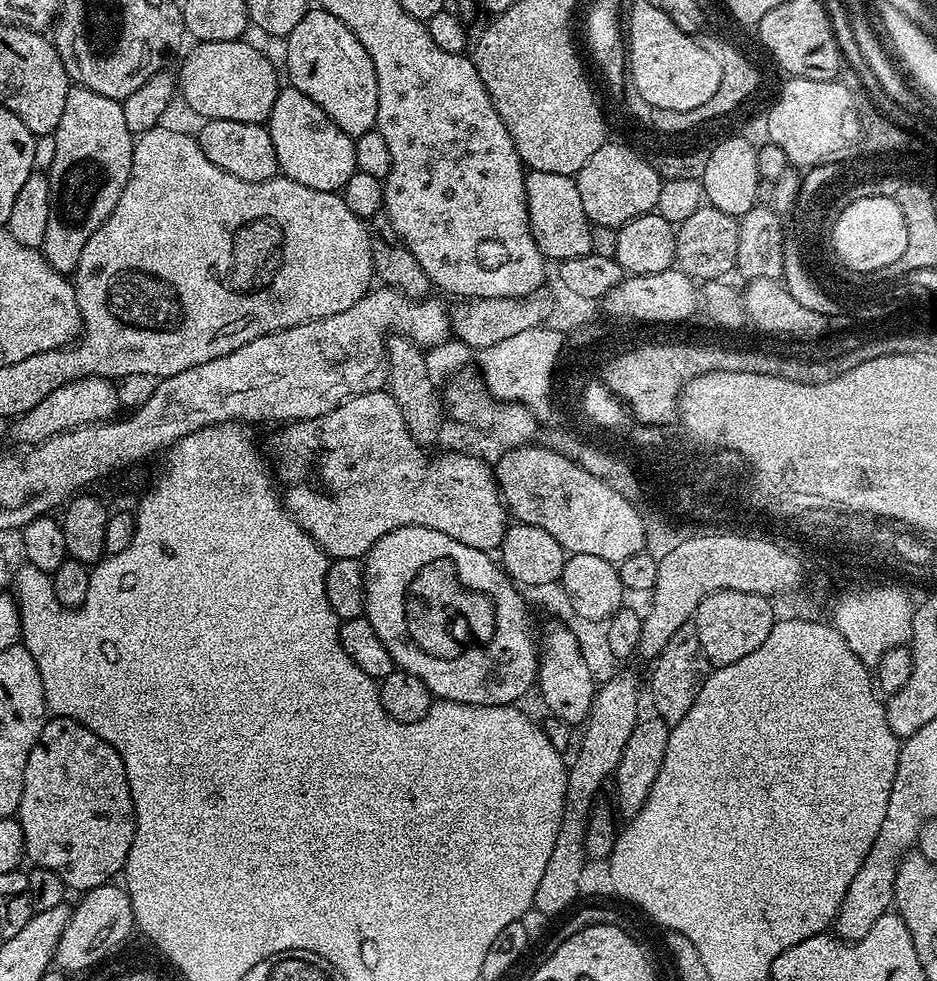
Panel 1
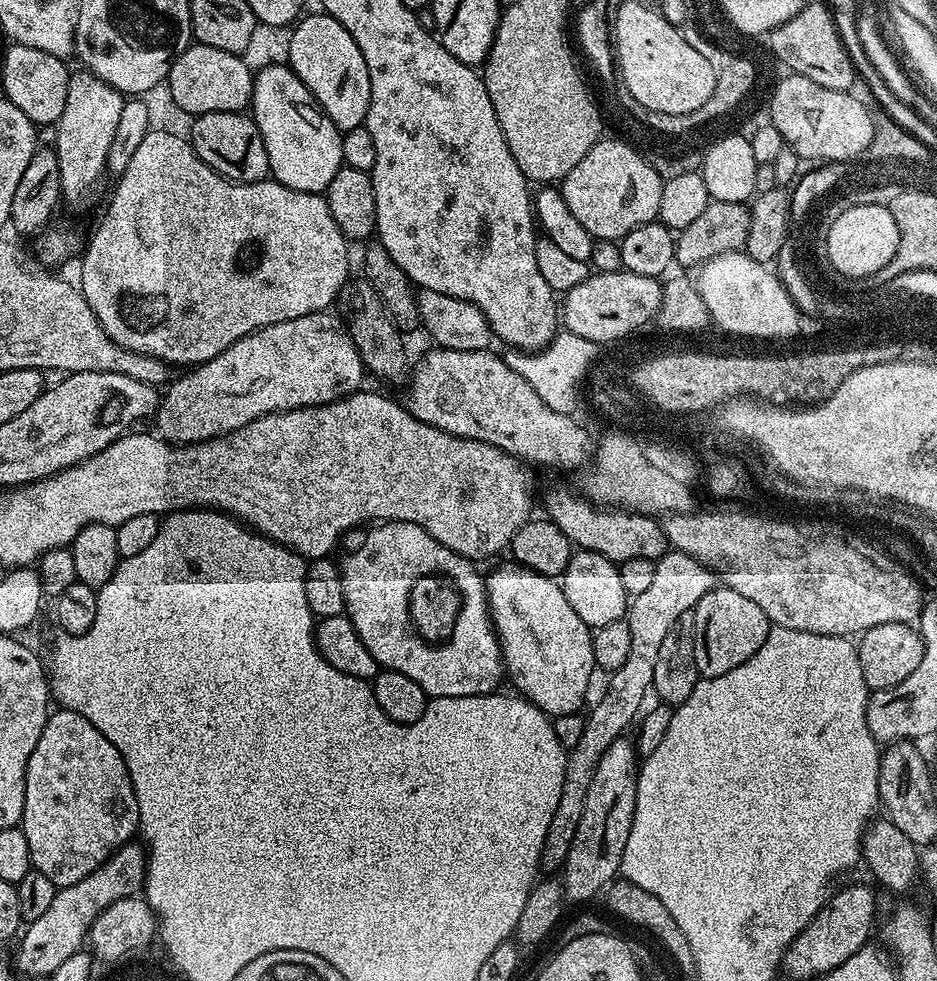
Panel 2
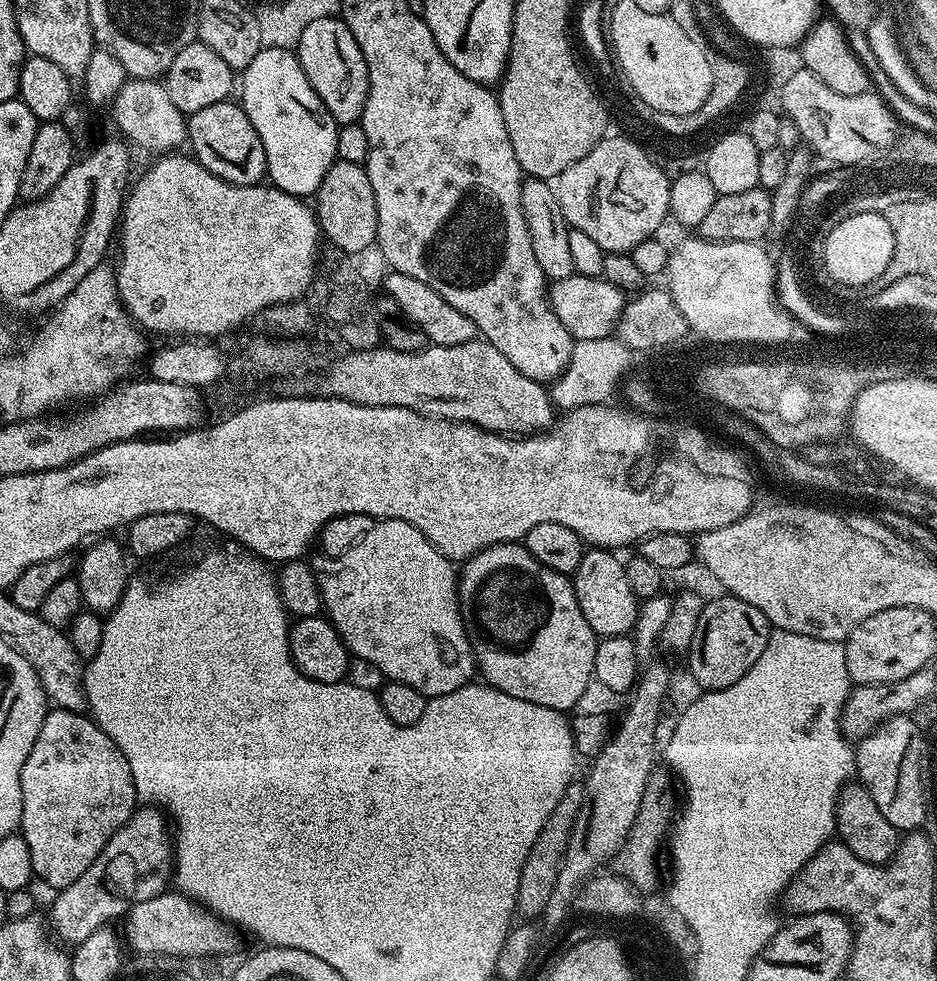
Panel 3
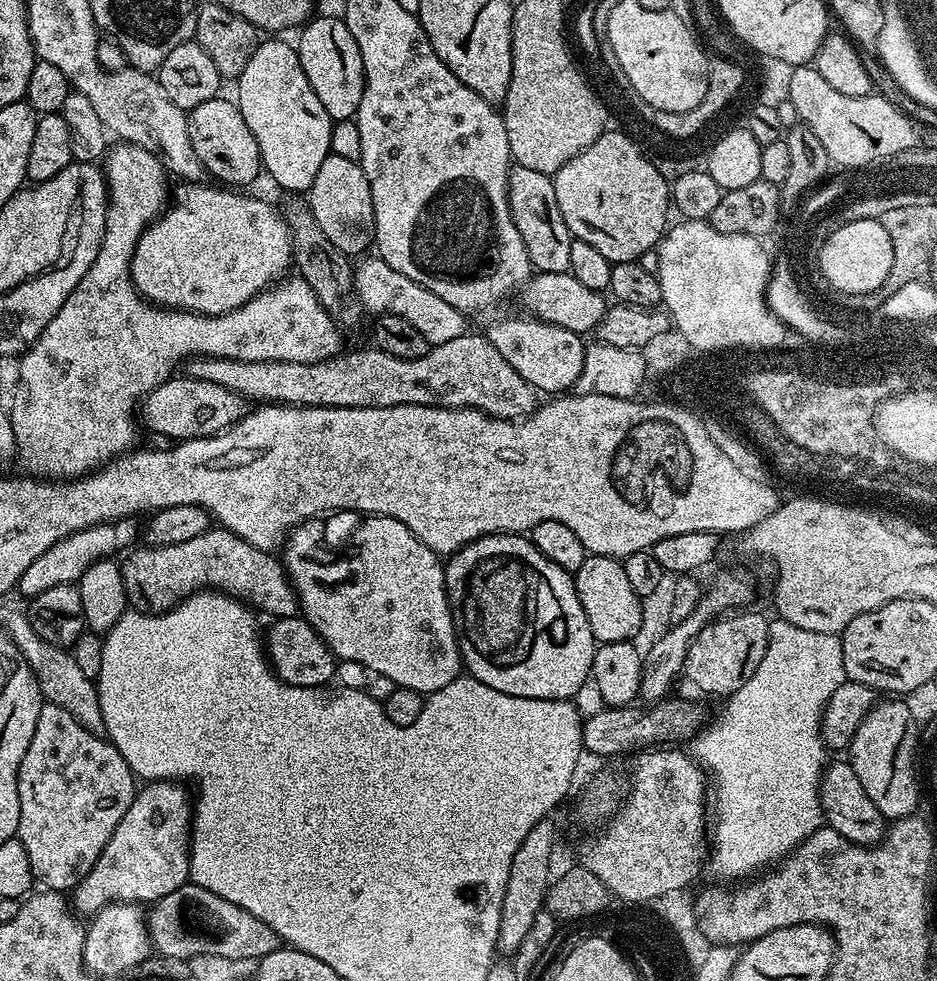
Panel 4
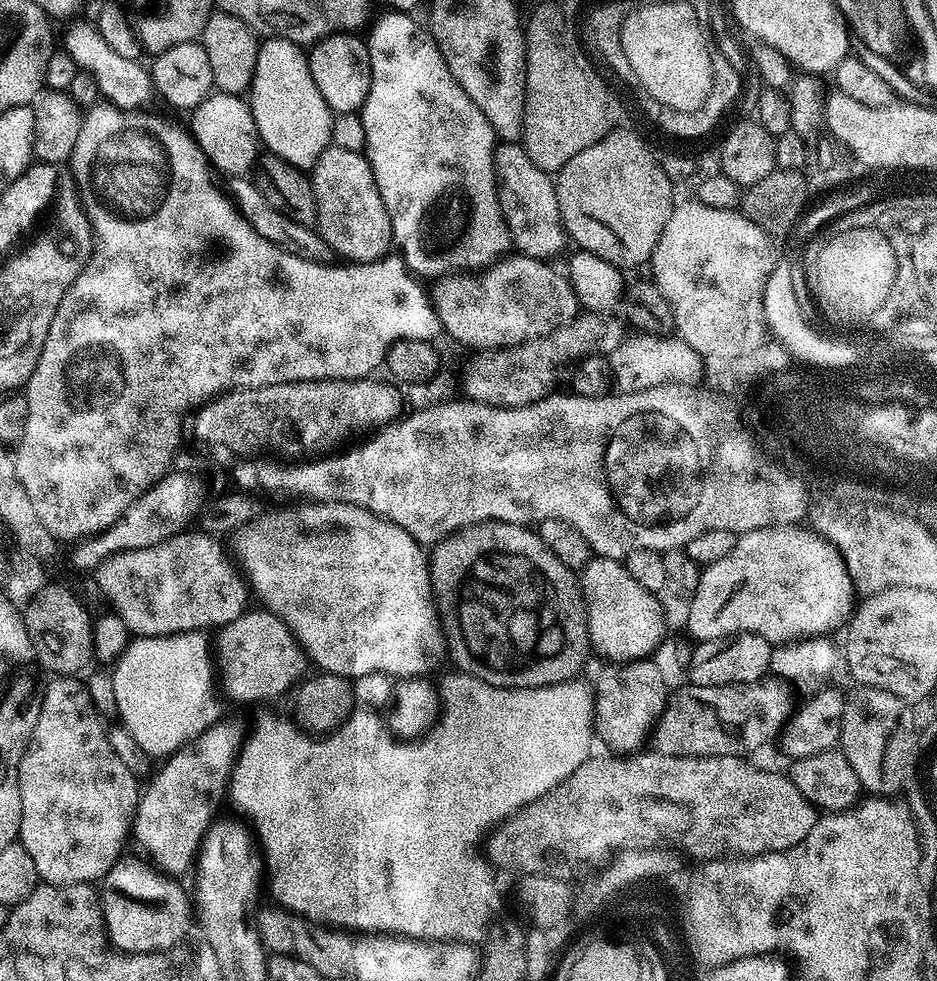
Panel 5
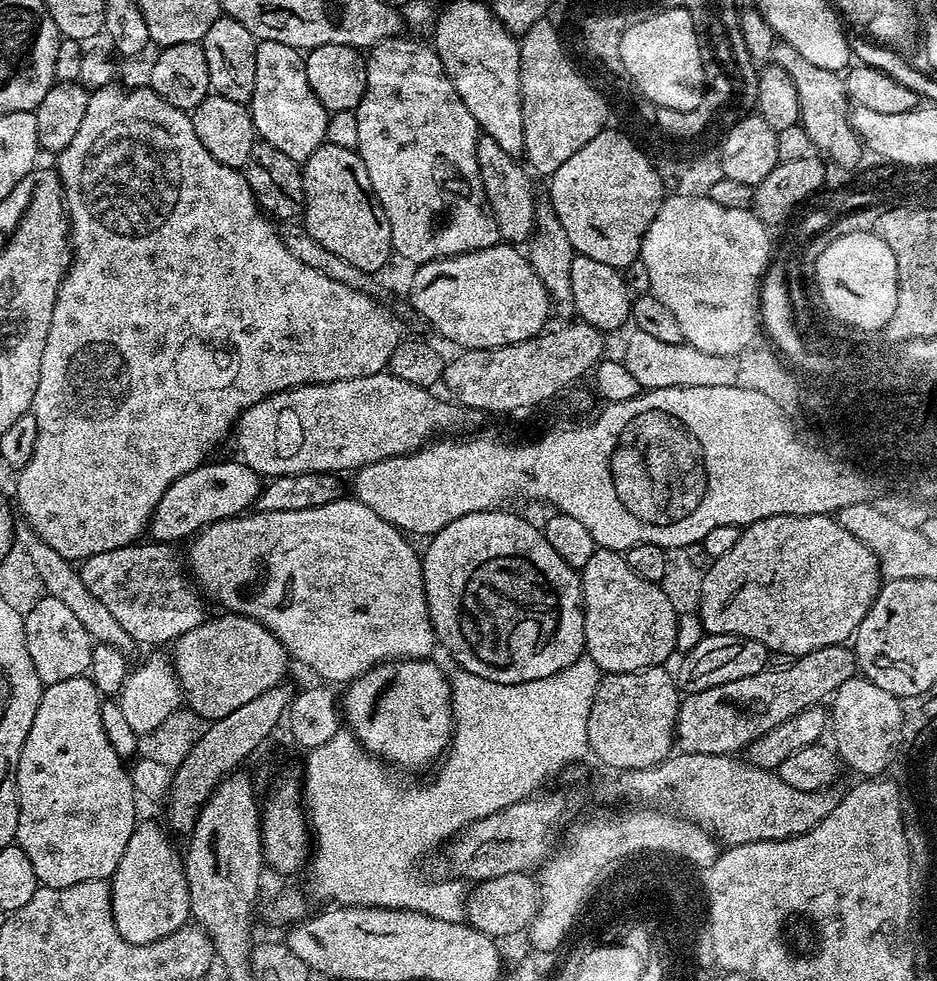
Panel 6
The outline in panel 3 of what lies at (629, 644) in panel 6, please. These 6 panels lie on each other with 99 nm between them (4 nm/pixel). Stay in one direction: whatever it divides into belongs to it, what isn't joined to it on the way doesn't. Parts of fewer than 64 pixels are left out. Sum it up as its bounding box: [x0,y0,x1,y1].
[571,547,638,637]

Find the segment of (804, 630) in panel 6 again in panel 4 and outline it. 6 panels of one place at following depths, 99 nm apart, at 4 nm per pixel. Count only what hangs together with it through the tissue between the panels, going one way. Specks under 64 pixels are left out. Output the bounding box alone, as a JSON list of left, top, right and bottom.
[639,574,752,704]

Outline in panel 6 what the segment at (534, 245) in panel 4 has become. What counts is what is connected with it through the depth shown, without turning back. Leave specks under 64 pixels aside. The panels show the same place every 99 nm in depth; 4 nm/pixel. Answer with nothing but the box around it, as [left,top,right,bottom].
[478,135,538,246]

